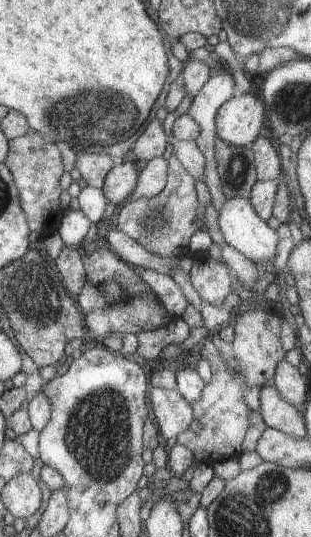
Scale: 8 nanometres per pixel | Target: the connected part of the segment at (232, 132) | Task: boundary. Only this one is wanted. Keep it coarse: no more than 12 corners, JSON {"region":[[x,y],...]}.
{"region":[[254,91],[223,103],[216,132],[250,147],[265,121]]}

